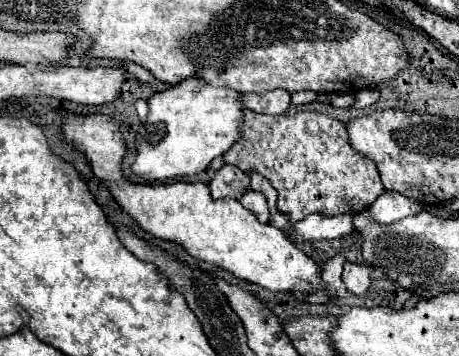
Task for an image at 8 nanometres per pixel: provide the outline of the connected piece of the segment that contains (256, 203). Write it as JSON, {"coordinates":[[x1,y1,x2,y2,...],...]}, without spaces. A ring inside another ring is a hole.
{"coordinates":[[247,190,247,192,239,198,239,202,241,202,247,210,251,210,251,212,257,216,259,222,263,222,263,224,269,222,267,198,265,198,263,194,259,194,259,192,255,192,255,190]]}

